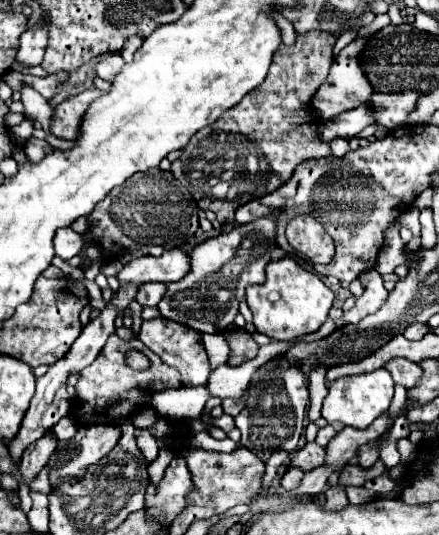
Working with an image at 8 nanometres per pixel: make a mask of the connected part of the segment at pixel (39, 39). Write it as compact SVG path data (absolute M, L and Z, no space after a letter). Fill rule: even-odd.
M43 20L37 26L31 26L27 32L21 34L21 44L17 52L17 60L25 66L37 66L43 60L45 44L47 44L49 24Z

